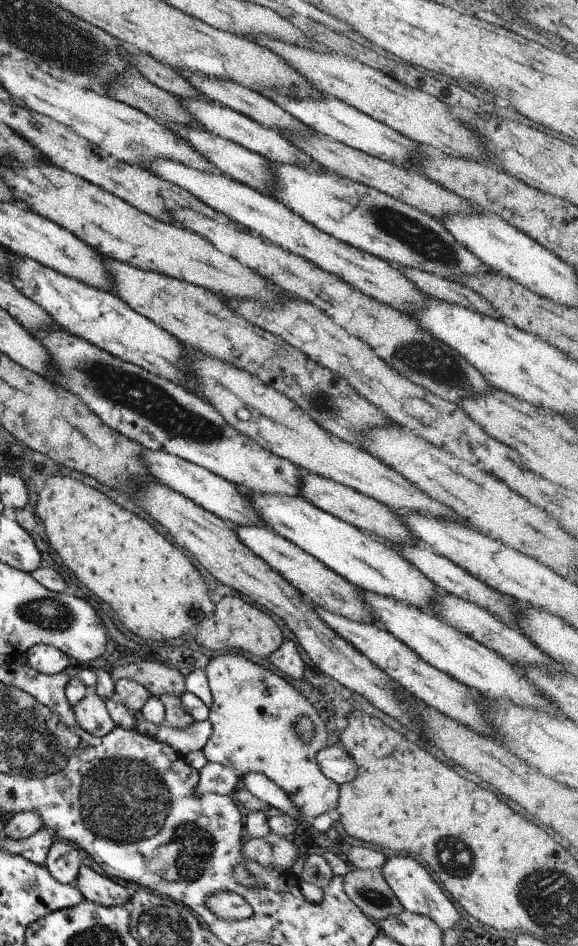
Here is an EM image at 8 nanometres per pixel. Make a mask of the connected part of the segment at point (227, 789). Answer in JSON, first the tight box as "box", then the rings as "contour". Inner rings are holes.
{"box":[195,762,240,796],"contour":[[[207,762],[197,771],[197,776],[195,796],[202,796],[205,793],[231,796],[240,785],[239,775],[232,768],[217,763]]]}

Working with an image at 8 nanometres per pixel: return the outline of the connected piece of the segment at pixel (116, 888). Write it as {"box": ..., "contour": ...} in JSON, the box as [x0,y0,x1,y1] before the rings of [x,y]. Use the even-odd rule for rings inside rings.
{"box":[75,864,129,907],"contour":[[[83,864],[79,866],[75,887],[87,901],[105,907],[125,905],[129,899],[128,892],[119,884],[96,874]]]}

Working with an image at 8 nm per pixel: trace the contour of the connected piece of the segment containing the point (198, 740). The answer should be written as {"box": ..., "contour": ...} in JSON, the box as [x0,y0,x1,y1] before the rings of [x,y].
{"box":[135,716,211,758],"contour":[[[139,716],[135,718],[135,731],[169,746],[173,752],[185,758],[190,752],[201,751],[211,733],[211,724],[206,719],[189,724],[187,728],[175,728],[169,726],[167,722],[161,724],[146,722],[142,716]]]}

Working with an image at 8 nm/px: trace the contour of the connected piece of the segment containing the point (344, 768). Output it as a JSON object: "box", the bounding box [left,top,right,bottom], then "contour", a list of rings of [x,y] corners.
{"box":[315,746,357,786],"contour":[[[336,746],[321,748],[315,756],[315,762],[321,774],[337,786],[353,780],[353,776],[357,774],[353,760],[343,748]]]}

